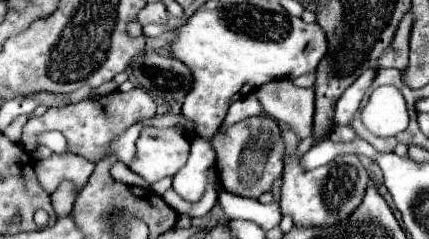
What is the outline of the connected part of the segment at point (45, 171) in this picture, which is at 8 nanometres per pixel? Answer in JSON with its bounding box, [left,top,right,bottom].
[36,152,94,194]

